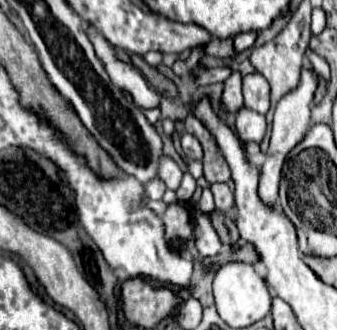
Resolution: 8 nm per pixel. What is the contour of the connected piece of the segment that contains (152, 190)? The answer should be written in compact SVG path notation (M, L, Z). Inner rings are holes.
M154 177L154 181L148 181L144 187L146 187L146 197L148 199L162 199L162 195L166 191L166 185L158 177Z

